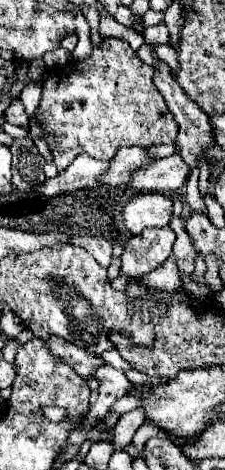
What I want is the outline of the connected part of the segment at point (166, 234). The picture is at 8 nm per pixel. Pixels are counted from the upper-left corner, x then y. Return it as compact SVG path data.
M170 225L158 229L144 229L140 235L130 237L122 253L122 275L144 275L160 267L172 253L174 231Z

